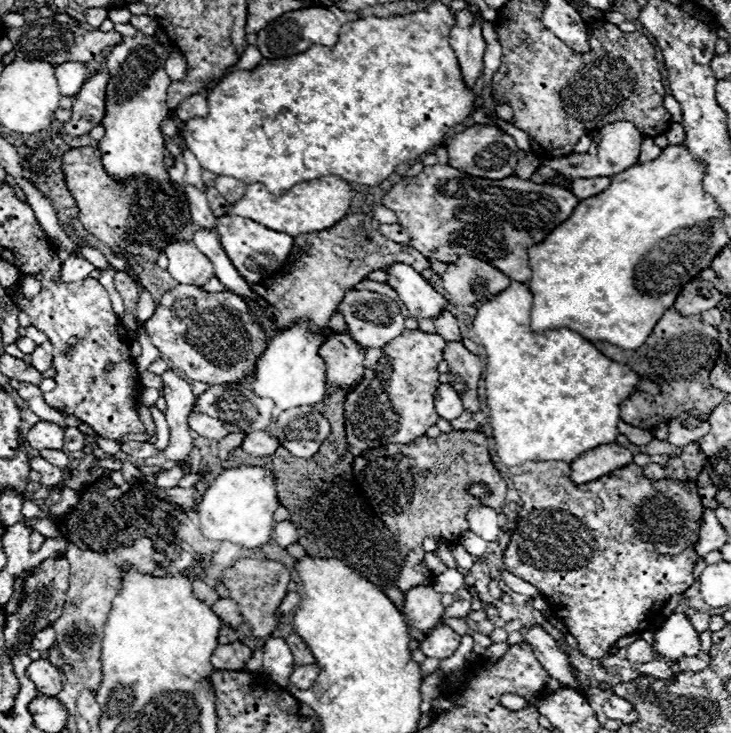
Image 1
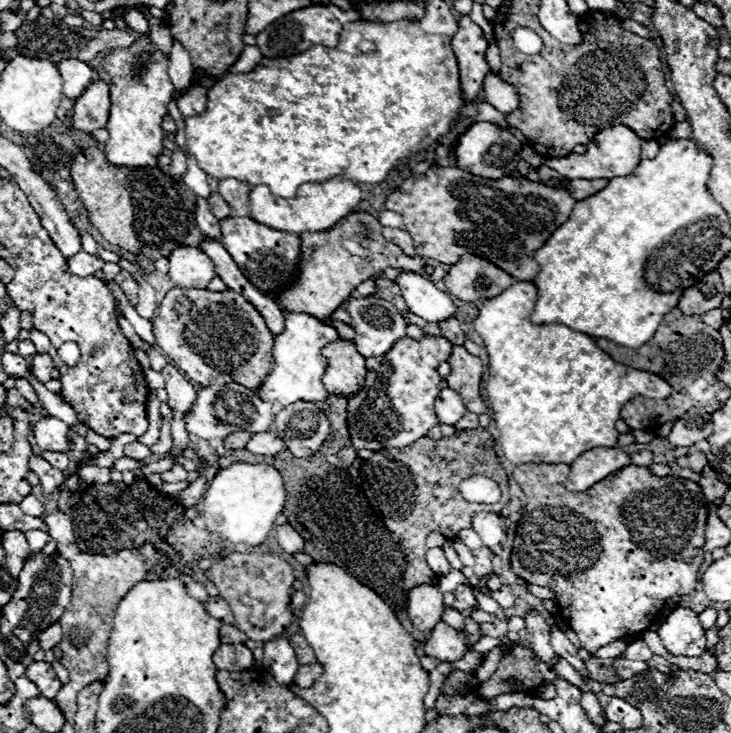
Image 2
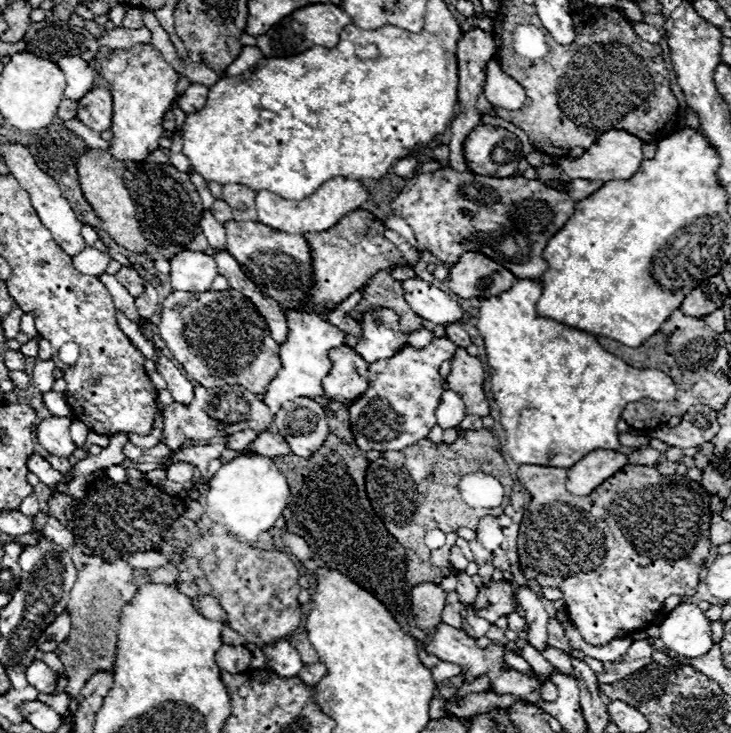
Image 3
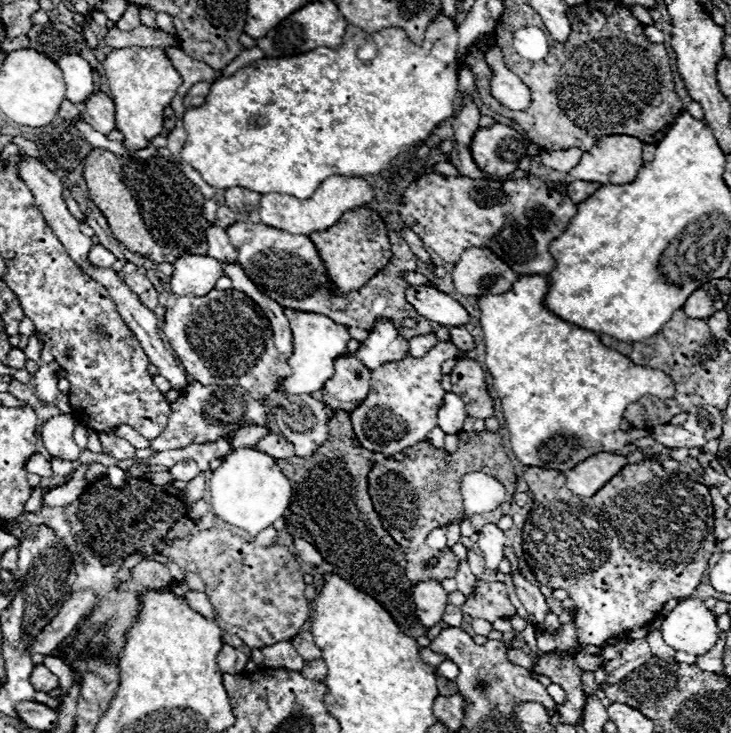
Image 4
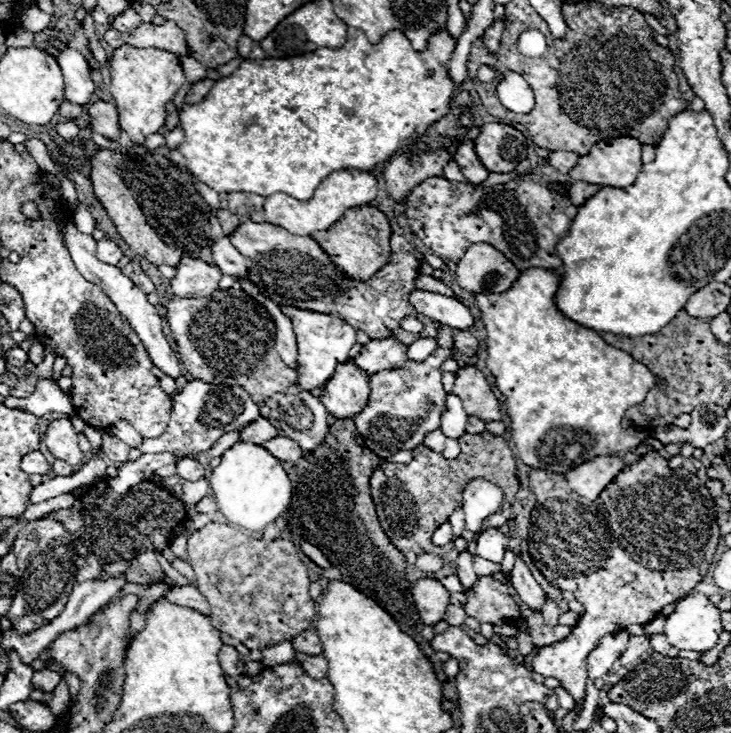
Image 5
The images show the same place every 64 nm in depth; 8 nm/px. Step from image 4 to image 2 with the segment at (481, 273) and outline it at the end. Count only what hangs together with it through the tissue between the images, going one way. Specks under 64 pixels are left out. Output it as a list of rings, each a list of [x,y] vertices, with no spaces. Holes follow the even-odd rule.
[[[464,254],[456,264],[450,266],[444,282],[452,296],[462,302],[474,302],[498,296],[500,292],[510,288],[516,278],[508,276],[508,272],[496,268],[496,264],[480,256]]]

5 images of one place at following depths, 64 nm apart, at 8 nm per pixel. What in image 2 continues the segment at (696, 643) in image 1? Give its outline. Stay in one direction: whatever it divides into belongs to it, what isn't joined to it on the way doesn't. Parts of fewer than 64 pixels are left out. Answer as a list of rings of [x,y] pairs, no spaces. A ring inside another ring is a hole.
[[[674,608],[658,628],[662,644],[674,656],[700,656],[706,648],[706,630],[692,608]]]

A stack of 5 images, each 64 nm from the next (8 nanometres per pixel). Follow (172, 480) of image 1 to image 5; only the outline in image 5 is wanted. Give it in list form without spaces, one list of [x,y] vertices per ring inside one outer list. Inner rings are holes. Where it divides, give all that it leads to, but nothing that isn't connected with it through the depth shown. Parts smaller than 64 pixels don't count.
[[[186,458],[186,460],[178,462],[178,476],[180,476],[182,480],[194,482],[194,480],[206,478],[206,470],[204,470],[204,466],[202,466],[200,462],[196,462],[196,460],[192,460],[192,458]]]

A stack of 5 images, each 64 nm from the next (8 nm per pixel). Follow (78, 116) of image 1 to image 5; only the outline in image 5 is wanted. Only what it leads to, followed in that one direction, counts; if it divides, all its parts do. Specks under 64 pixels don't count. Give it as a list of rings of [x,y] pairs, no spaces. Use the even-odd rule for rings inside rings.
[[[98,100],[98,102],[90,104],[88,116],[90,116],[92,132],[102,134],[102,136],[106,136],[108,140],[118,140],[122,128],[120,128],[120,124],[118,124],[118,112],[116,112],[116,106]]]

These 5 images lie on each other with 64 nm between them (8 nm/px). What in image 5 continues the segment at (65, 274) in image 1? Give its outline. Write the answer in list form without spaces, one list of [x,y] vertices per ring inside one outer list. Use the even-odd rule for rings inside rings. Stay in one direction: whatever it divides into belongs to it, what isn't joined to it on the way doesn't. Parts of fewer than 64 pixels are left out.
[[[104,236],[102,240],[98,240],[98,258],[102,262],[108,262],[108,264],[118,264],[118,260],[124,256],[122,248],[116,246],[116,242],[108,236]]]

